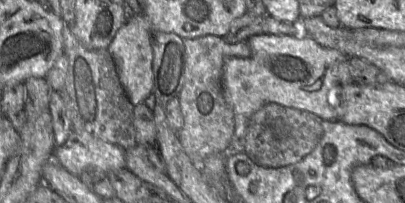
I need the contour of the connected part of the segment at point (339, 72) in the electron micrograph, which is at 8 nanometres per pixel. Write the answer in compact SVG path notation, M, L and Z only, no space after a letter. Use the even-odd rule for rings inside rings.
M259 34L247 40L251 48L248 58L229 58L223 66L224 97L234 112L235 130L227 155L245 152L246 129L250 117L269 103L311 112L325 121L338 121L337 106L341 89L353 83L349 57L335 49L325 48L308 36Z

